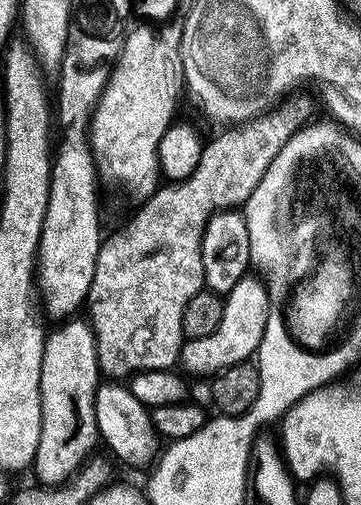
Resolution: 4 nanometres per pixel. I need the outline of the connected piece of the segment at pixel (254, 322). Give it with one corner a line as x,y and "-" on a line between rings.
249,273
226,296
222,325
210,337
190,339
180,353
180,363
192,375
216,377
234,366
255,360
270,320
270,293
263,278

